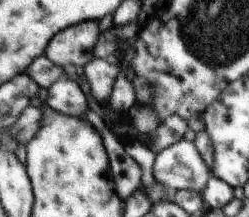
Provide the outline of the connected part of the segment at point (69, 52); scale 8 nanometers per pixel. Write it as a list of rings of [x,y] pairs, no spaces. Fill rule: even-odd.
[[[83,21],[78,25],[73,25],[67,30],[63,30],[63,34],[57,34],[50,42],[50,48],[47,49],[49,57],[56,65],[62,67],[71,64],[71,66],[85,66],[94,59],[94,46],[100,35],[98,21]]]

